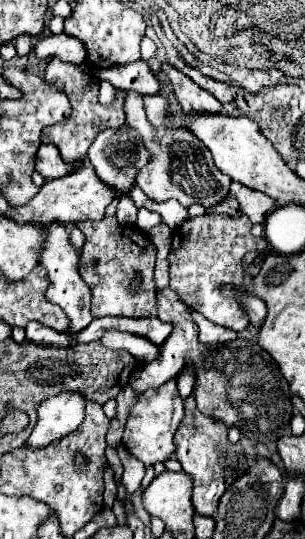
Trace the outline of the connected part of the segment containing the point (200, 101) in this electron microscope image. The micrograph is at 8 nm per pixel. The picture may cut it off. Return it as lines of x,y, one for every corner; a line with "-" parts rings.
162,62
162,72
170,78
170,84
174,88
174,96
178,104
182,106
184,114
198,114
198,112
220,112
222,104
204,88
194,84
186,74
182,74
178,68
170,66
168,62

